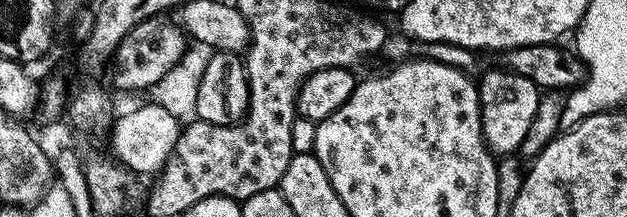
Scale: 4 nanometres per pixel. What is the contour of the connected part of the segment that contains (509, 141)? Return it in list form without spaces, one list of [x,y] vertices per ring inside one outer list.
[[[507,69],[499,70],[488,71],[478,79],[482,131],[493,155],[512,157],[519,152],[522,139],[530,130],[530,121],[534,121],[538,113],[542,91],[530,77],[522,77]]]

